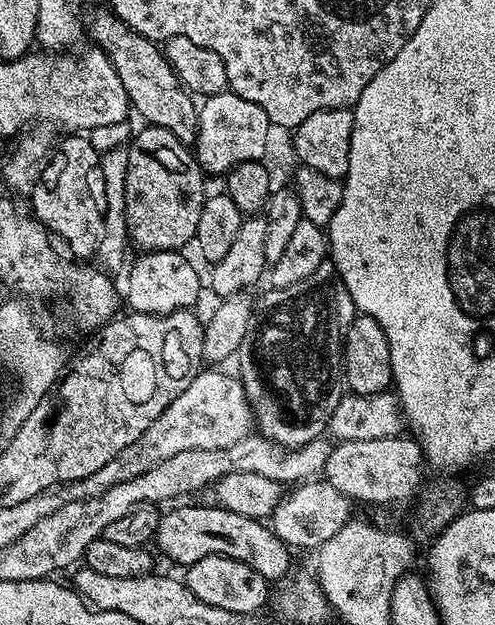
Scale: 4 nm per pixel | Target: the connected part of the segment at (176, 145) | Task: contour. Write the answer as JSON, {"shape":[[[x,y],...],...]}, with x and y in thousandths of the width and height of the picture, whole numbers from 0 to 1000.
{"shape":[[[289,202],[289,206],[267,221],[265,234],[261,232],[255,242],[259,246],[259,277],[253,278],[251,336],[257,339],[257,368],[263,378],[263,389],[273,397],[275,394],[281,395],[281,400],[289,403],[349,403],[376,398],[376,390],[384,392],[398,374],[398,355],[406,350],[406,330],[414,318],[414,306],[410,307],[414,277],[404,269],[400,256],[394,254],[392,242],[358,221],[349,221],[349,214],[341,214],[341,208],[325,208],[303,202]]]}

